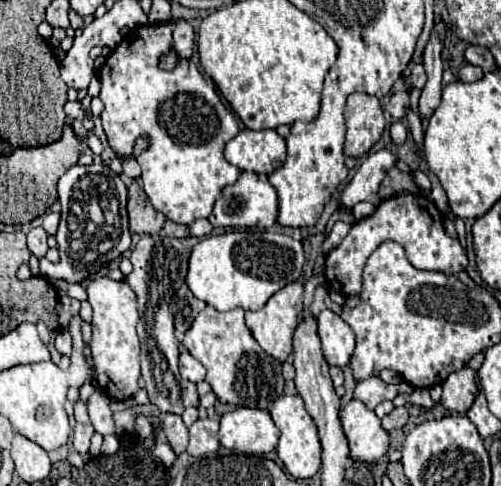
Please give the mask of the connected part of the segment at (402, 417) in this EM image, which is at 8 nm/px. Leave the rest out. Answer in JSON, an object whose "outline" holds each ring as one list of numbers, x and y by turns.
{"outline":[[395,407,389,415,385,415,385,417,381,419,381,427,383,427,385,431,391,431,391,429,401,429,401,427,405,427,407,419,409,419,407,409,405,409,405,407]]}

